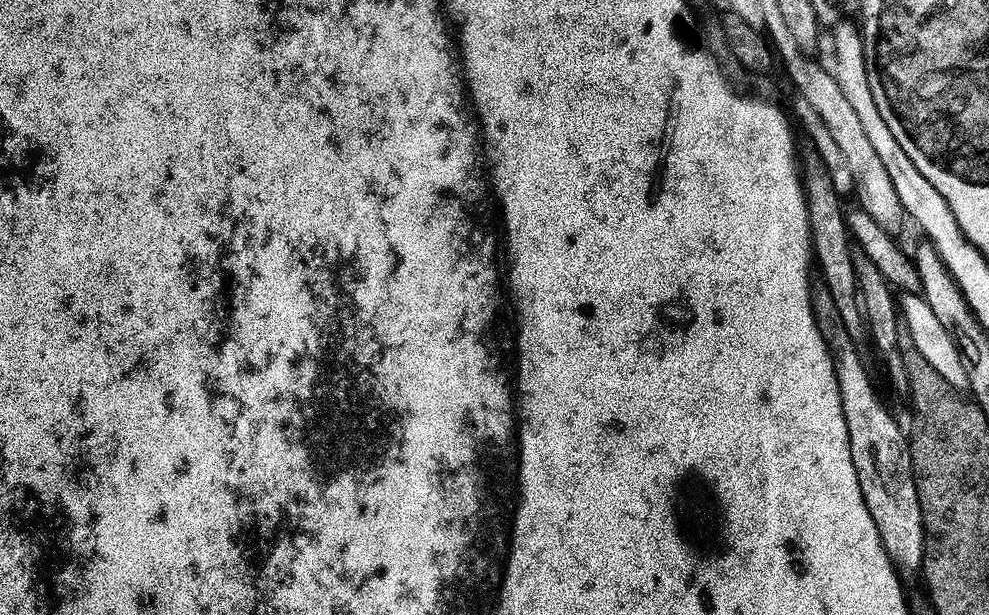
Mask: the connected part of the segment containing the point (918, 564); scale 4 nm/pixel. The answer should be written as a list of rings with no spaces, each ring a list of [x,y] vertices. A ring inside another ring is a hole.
[[[827,286],[812,288],[812,313],[822,334],[828,355],[832,357],[836,389],[840,395],[842,418],[846,418],[846,434],[850,442],[850,458],[858,474],[858,486],[878,526],[882,546],[888,559],[901,573],[921,571],[924,562],[924,527],[922,510],[918,506],[918,490],[912,473],[912,449],[906,432],[880,402],[864,362],[860,358],[857,341],[846,330],[840,312]],[[904,571],[904,572],[903,572]]]

